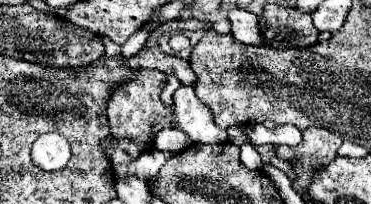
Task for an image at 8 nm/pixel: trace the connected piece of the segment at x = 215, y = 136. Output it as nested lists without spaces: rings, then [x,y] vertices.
[[[180,86],[172,94],[172,102],[174,102],[172,128],[188,134],[188,138],[194,144],[226,142],[228,140],[226,130],[218,130],[218,126],[212,124],[210,112],[206,112],[206,106],[196,100],[192,86]]]

